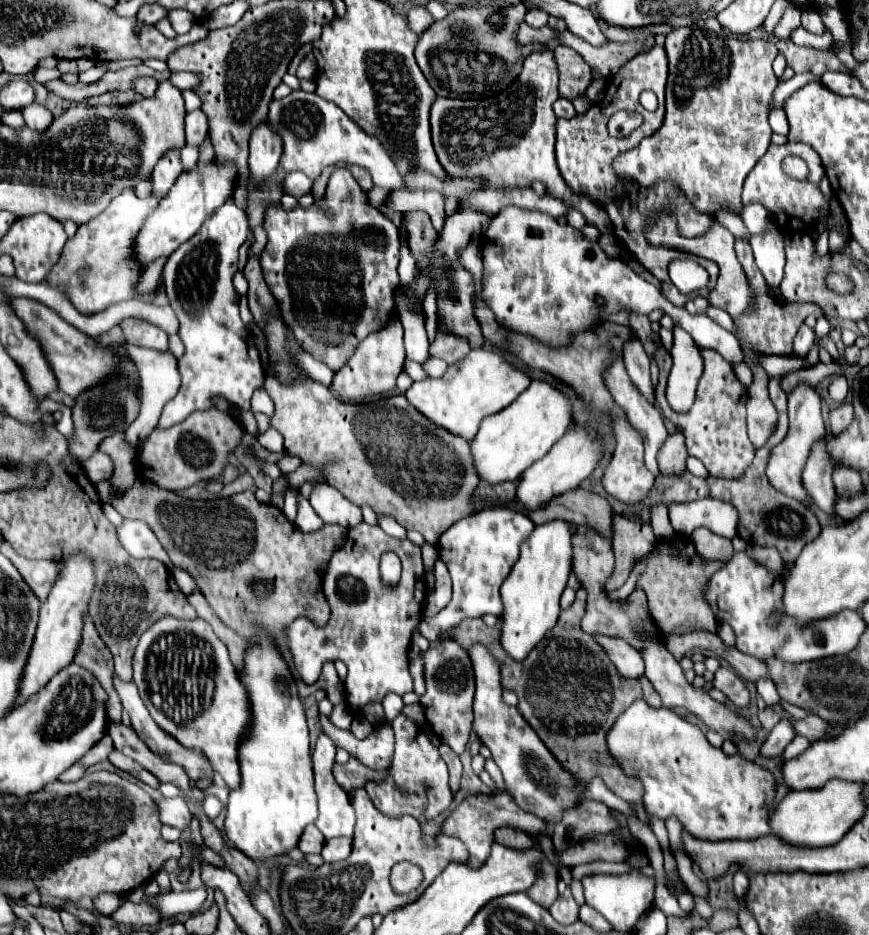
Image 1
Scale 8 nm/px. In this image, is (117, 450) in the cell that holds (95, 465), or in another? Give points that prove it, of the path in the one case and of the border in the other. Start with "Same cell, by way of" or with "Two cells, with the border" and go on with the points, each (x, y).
Two cells, with the border (99, 449), (102, 452), (105, 452), (105, 454), (108, 454), (108, 456), (110, 456), (113, 462), (113, 474), (110, 476), (110, 479), (108, 481)

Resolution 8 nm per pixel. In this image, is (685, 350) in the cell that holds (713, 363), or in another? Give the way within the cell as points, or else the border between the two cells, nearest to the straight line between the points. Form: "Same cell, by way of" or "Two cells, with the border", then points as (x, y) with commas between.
Two cells, with the border (670, 352), (673, 366), (667, 379), (665, 395), (667, 396), (668, 404), (677, 413), (688, 413), (694, 405), (699, 379), (704, 369), (701, 349)

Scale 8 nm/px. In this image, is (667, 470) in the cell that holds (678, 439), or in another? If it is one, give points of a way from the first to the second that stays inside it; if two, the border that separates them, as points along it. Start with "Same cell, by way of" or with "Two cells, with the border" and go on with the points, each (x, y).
Same cell, by way of (669, 455)

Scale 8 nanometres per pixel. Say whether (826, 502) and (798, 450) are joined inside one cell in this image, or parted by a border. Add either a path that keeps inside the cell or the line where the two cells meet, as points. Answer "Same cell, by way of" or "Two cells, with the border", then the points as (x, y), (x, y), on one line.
Two cells, with the border (814, 504), (813, 498), (805, 491), (804, 483), (801, 483), (801, 473), (804, 471), (805, 461), (808, 461), (809, 449), (812, 449), (816, 442)

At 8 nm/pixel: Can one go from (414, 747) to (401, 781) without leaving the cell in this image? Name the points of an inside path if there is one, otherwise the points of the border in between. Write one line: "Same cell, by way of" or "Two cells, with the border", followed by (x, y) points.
Same cell, by way of (411, 775)

